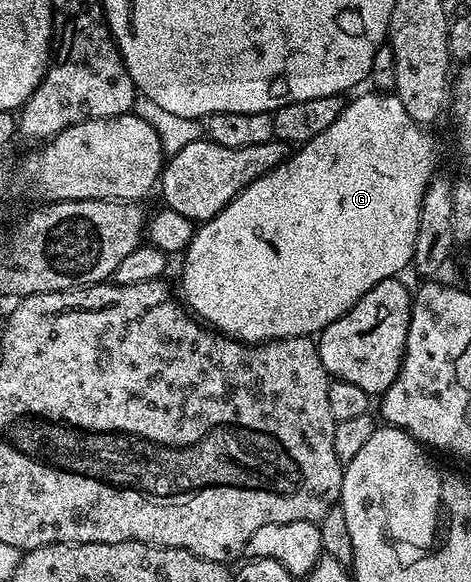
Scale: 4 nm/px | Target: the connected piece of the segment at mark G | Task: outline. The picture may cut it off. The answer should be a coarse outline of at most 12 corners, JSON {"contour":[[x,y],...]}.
{"contour":[[344,105],[196,229],[181,298],[318,335],[411,266],[435,142]]}

